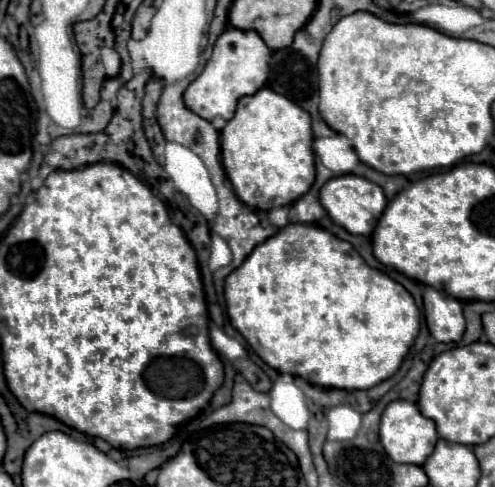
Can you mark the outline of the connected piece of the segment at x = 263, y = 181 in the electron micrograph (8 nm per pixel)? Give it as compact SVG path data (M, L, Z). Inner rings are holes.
M260 89L238 101L236 115L222 129L222 165L238 199L256 211L292 205L314 183L310 115L272 89Z

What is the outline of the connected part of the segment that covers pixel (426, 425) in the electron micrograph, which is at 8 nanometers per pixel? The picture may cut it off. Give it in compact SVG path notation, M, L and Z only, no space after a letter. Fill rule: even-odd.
M398 399L392 401L384 413L382 413L382 421L380 421L380 441L386 449L386 453L396 461L396 463L412 463L412 465L424 465L424 461L428 459L428 455L432 453L436 441L438 441L438 433L436 433L436 425L432 419L424 417L418 409L416 403Z

